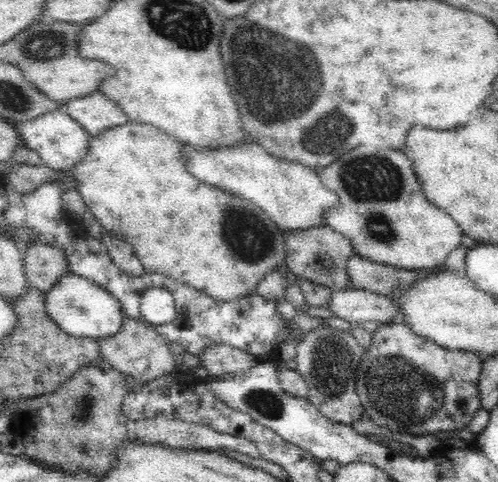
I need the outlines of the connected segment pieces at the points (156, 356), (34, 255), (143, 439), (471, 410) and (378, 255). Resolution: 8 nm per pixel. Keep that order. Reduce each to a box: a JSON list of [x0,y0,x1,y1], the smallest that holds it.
[[95,318,178,383],[25,243,71,294],[127,414,261,458],[355,322,482,436],[318,145,464,271]]

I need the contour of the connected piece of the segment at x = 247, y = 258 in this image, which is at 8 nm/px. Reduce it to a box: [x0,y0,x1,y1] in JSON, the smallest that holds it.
[69,121,288,301]

